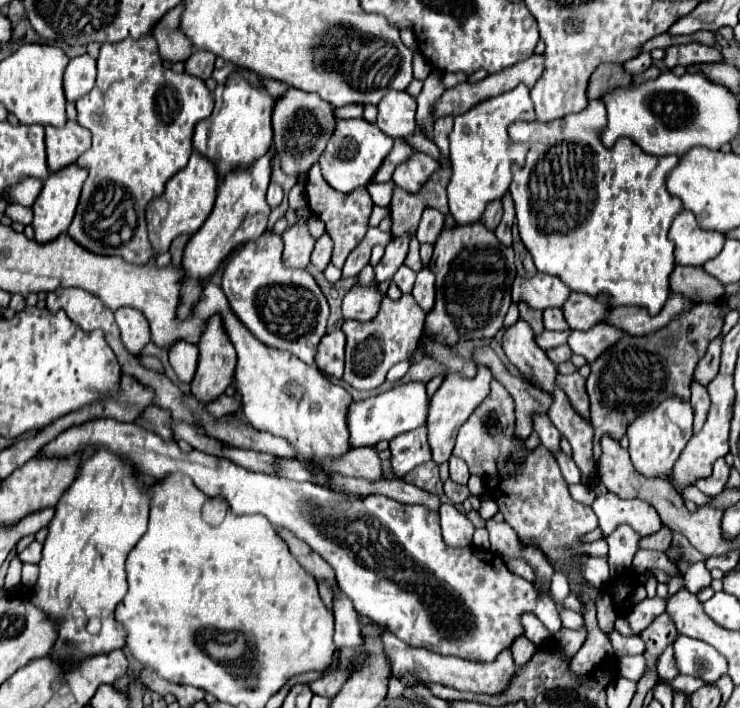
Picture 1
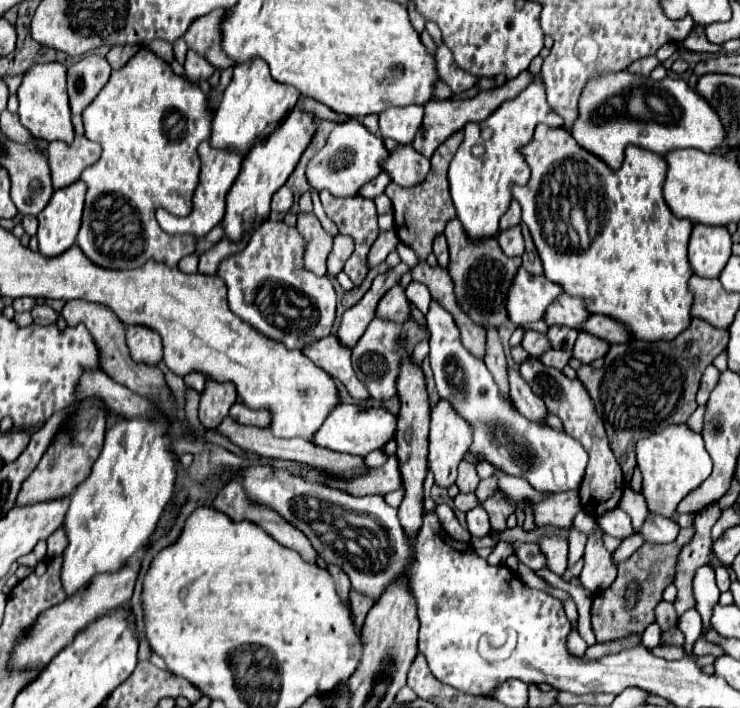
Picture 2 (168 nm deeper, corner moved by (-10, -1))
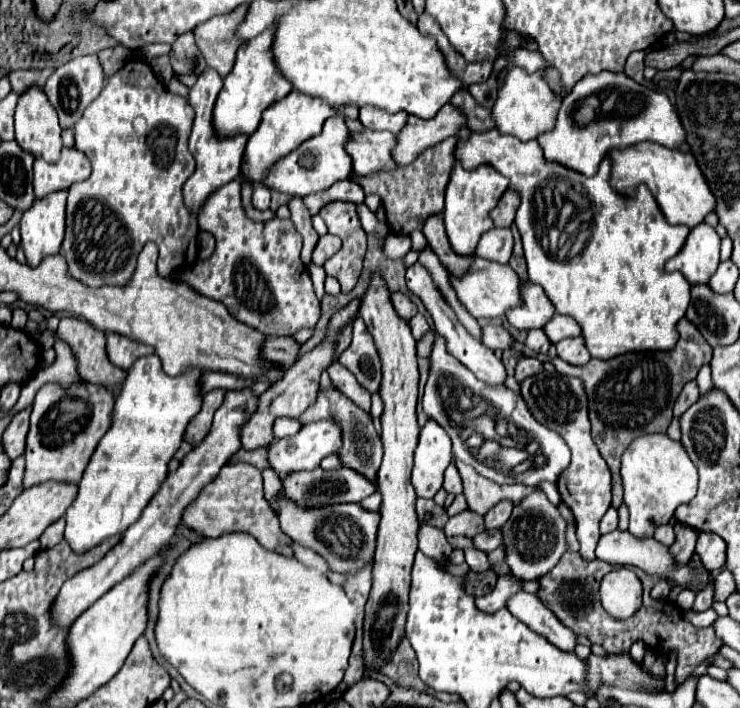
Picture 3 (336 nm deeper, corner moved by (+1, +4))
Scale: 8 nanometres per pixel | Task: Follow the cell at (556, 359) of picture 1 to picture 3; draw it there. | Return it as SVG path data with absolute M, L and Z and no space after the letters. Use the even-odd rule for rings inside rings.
M526 356L526 358L522 358L522 360L518 362L518 366L516 366L516 380L522 382L524 378L528 378L528 376L532 376L532 374L538 374L538 372L542 372L542 370L544 370L544 364L542 364L538 358Z

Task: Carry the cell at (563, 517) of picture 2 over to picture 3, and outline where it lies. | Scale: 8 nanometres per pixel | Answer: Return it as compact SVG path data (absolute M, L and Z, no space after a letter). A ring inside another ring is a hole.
M456 462L456 466L458 466L458 472L464 482L464 496L466 496L468 508L482 516L502 500L510 500L512 504L516 504L524 496L528 496L532 492L540 492L540 488L536 488L536 486L532 488L532 486L524 486L524 484L500 486L496 482L488 482L488 478L480 478L480 474L476 474L476 470L472 470L472 466L466 466L462 462Z

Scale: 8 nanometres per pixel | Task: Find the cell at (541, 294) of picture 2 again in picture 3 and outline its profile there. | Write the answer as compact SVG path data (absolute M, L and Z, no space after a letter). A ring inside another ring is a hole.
M476 258L472 268L464 278L454 278L450 276L450 282L460 298L460 302L466 306L466 310L474 318L504 318L504 314L512 306L520 306L520 290L522 290L522 280L518 274L510 268L510 264L500 264L500 262L488 262L484 258Z

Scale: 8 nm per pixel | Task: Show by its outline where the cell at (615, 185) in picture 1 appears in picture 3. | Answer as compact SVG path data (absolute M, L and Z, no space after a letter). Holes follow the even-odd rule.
M498 130L474 132L468 142L458 142L456 158L460 158L466 170L490 164L510 178L510 188L520 194L516 226L524 244L528 280L546 290L558 314L568 314L582 326L582 336L592 358L608 360L630 350L670 350L676 346L676 322L688 308L690 282L678 270L668 272L666 262L680 252L690 228L668 224L644 184L636 186L632 196L624 196L610 186L610 156L602 160L600 172L588 178L558 162L548 162L536 138L522 142L516 136L500 134Z

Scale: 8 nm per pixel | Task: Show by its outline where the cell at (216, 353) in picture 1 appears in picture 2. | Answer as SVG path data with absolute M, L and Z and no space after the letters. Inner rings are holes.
M207 379L207 387L201 395L199 421L205 429L215 429L229 415L231 405L237 401L237 391L233 383L215 383Z

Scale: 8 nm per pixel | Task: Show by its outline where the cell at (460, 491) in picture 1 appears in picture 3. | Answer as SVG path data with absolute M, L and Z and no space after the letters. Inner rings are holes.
M500 529L482 532L473 537L474 548L485 553L489 553L500 546L502 534Z

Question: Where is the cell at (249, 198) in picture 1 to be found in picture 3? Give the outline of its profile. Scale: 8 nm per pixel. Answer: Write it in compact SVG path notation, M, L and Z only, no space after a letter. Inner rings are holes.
M292 90L288 98L282 98L280 102L272 104L264 114L258 130L248 138L246 152L242 158L240 178L248 182L262 182L268 176L268 170L278 162L280 158L288 156L292 150L296 150L304 140L316 136L322 130L322 124L326 118L336 114L336 108L328 106L320 98L304 96L298 90Z

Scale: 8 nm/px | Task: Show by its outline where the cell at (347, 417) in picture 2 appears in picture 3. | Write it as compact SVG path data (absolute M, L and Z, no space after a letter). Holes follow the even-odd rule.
M330 418L330 420L320 420L320 422L310 422L302 426L302 430L296 436L290 438L280 438L274 442L274 446L268 448L268 460L272 468L278 474L284 472L300 472L300 470L314 470L320 466L322 458L336 454L342 446L342 434L340 434L340 424Z

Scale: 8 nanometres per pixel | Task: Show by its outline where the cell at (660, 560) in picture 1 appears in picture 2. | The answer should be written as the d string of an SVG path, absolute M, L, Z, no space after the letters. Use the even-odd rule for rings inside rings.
M651 623L651 627L647 627L647 631L643 633L641 645L643 645L645 649L649 649L649 651L655 649L657 645L661 645L661 629L659 629L657 623Z

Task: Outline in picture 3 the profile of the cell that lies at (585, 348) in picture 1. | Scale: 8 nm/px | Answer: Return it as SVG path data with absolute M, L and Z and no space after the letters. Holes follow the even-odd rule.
M564 338L564 340L560 340L556 344L556 350L558 350L558 356L562 360L566 360L568 364L584 366L590 360L588 348L584 346L584 340L582 338Z

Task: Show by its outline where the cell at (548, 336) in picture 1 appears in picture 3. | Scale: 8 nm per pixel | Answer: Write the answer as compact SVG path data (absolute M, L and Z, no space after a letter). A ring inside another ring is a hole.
M488 324L488 326L482 328L482 332L484 332L482 342L484 342L484 346L488 346L490 350L496 350L496 348L508 350L508 348L512 348L514 342L516 342L514 336L508 334L508 330L506 330L504 326L492 326L492 324Z

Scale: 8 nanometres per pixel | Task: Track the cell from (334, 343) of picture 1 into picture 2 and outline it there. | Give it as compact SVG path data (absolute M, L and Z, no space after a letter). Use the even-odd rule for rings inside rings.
M329 335L325 339L319 339L317 343L309 345L303 349L303 355L309 357L319 369L323 369L329 377L339 379L349 395L353 399L365 401L369 399L369 391L365 389L365 385L357 379L353 367L351 367L351 349L343 347L335 335Z

